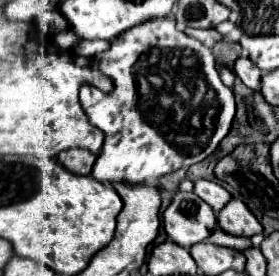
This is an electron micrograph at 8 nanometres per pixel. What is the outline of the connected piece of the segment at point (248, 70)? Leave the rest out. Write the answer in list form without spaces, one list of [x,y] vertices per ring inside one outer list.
[[[239,57],[233,65],[233,73],[249,87],[249,89],[259,89],[259,79],[261,79],[261,71],[257,69],[257,65],[253,65],[253,61],[249,61],[247,57]]]

